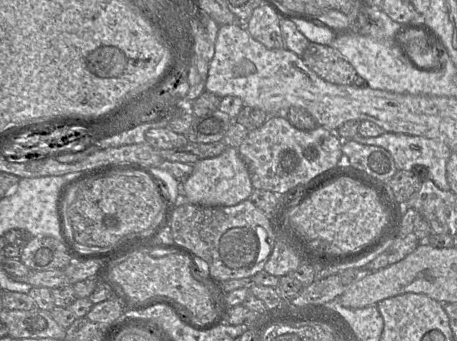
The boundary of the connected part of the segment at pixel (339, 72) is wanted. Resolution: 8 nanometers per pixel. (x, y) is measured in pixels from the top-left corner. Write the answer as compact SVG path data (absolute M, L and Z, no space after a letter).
M309 42L302 59L322 79L339 85L351 85L358 75L338 50L329 45Z

